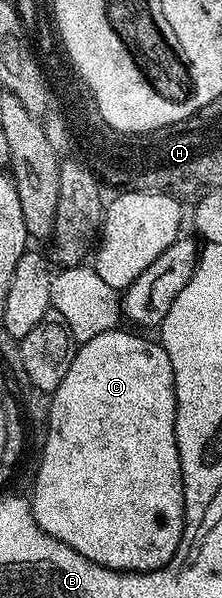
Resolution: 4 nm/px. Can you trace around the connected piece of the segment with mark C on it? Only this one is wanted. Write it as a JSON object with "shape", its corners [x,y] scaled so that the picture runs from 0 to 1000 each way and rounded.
{"shape":[[[505,552],[387,564],[369,570],[378,575],[360,574],[342,580],[311,625],[293,625],[293,632],[275,632],[275,645],[225,657],[230,691],[212,696],[212,737],[194,742],[194,764],[158,789],[158,818],[131,824],[131,834],[185,888],[293,906],[293,913],[347,920],[347,926],[477,950],[505,950],[514,957],[685,957],[770,938],[824,898],[824,794],[788,731],[788,634],[761,592],[743,592],[730,574],[698,570],[694,575],[644,562],[536,554]]]}

